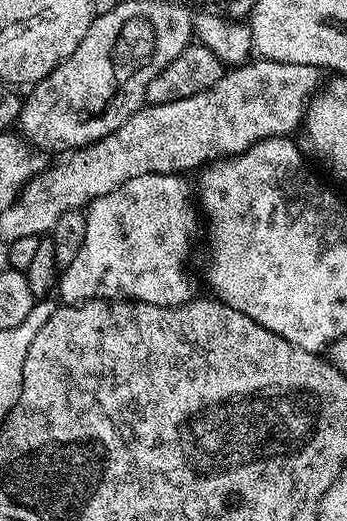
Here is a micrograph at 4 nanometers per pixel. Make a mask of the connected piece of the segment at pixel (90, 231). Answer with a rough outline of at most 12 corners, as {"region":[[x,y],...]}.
{"region":[[141,174],[85,209],[63,304],[192,299],[201,232],[183,174]]}

